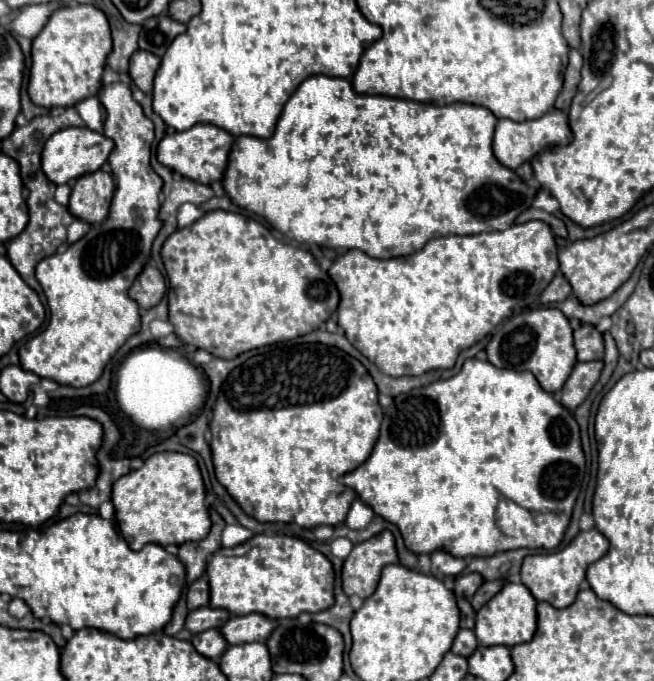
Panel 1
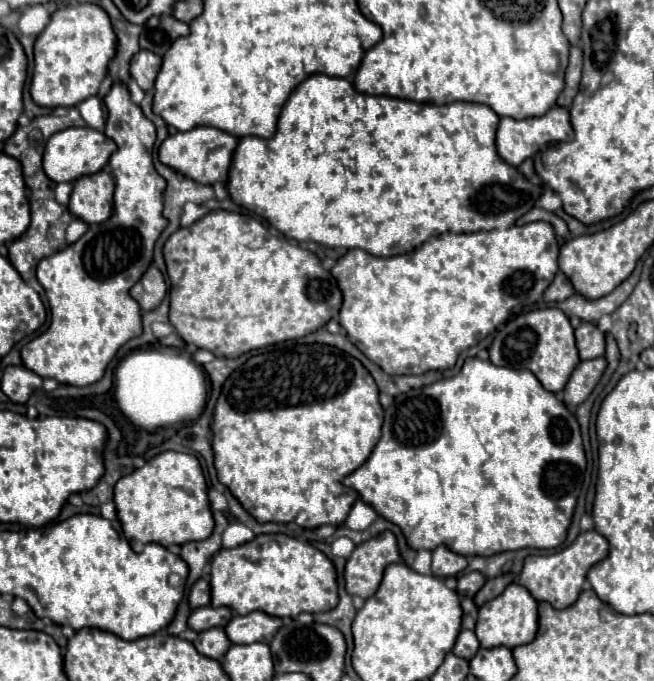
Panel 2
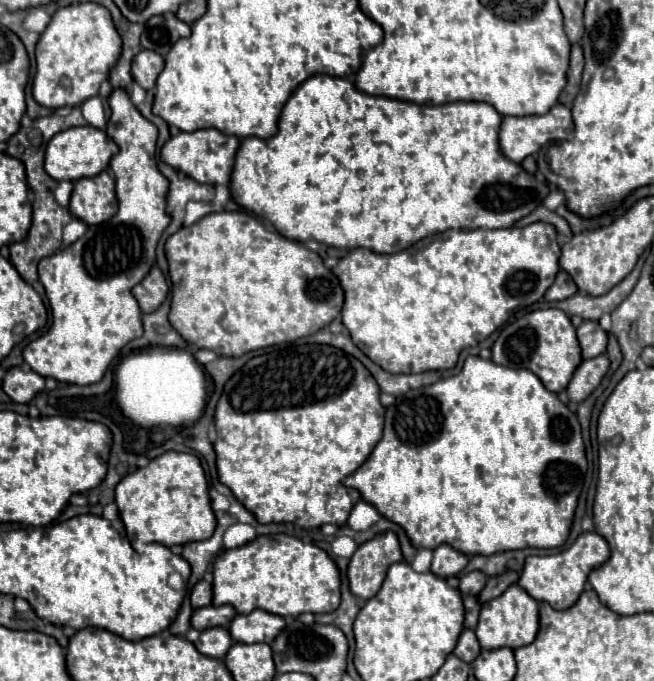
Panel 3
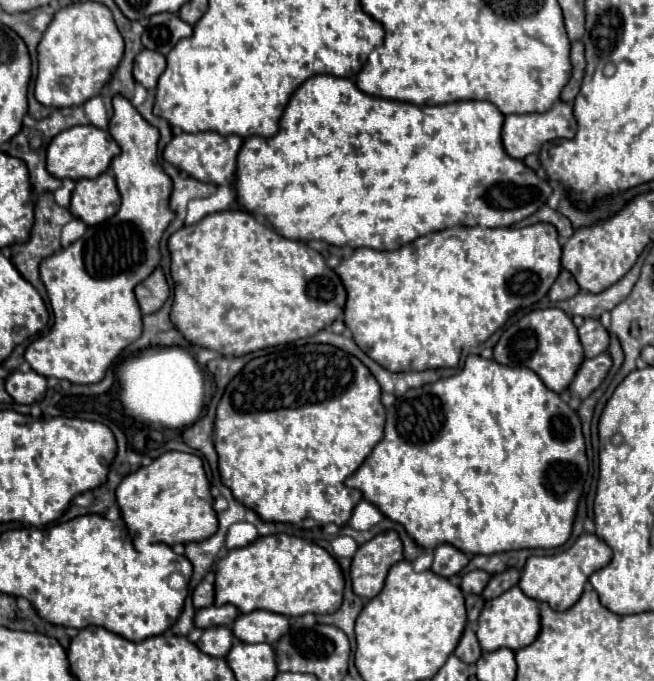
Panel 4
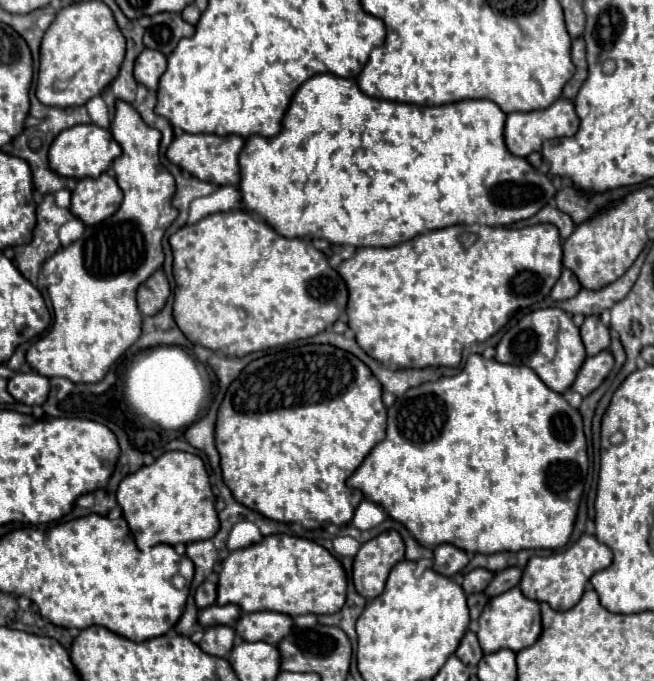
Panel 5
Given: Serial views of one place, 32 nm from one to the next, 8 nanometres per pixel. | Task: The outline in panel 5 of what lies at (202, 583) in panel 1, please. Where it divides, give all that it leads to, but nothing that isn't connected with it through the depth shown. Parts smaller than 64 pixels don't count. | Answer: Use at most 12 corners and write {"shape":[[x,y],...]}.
{"shape":[[206,580],[196,590],[198,608],[216,602],[216,582]]}

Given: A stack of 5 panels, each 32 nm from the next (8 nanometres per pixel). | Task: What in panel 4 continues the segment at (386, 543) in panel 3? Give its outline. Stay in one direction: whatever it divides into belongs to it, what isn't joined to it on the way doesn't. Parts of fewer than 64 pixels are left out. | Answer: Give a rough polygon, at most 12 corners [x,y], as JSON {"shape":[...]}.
{"shape":[[394,530],[362,544],[352,558],[354,592],[372,600],[404,558]]}

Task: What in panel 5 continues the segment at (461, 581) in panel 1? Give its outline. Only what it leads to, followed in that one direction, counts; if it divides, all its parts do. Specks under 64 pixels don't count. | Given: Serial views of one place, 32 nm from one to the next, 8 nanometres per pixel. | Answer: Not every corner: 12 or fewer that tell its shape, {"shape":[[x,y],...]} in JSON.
{"shape":[[476,568],[464,576],[466,594],[484,592],[494,574]]}

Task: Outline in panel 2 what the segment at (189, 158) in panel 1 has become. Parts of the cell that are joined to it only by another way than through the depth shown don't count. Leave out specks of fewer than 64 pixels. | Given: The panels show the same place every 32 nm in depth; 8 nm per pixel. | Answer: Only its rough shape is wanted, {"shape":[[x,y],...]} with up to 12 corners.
{"shape":[[212,126],[168,136],[158,158],[200,184],[228,182],[238,138]]}

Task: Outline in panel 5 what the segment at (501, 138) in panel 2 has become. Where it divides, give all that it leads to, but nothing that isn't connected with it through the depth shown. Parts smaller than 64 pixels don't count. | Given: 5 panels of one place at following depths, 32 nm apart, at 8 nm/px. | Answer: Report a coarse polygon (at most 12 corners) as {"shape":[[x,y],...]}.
{"shape":[[572,100],[532,112],[510,112],[506,146],[516,156],[542,142],[574,136]]}

